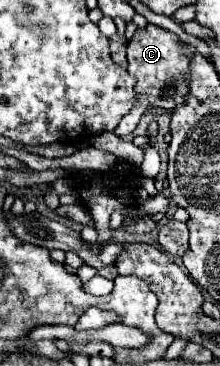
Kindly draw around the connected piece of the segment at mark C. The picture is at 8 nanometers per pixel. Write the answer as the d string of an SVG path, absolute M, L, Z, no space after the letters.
M148 24L146 28L138 28L134 32L134 36L128 42L128 72L138 82L136 84L138 104L132 108L132 112L128 116L122 118L122 122L114 130L116 136L130 134L136 128L138 120L142 118L142 114L148 106L172 112L180 104L184 104L184 100L188 96L188 80L184 80L184 72L188 72L188 54L184 50L182 40L164 28Z

